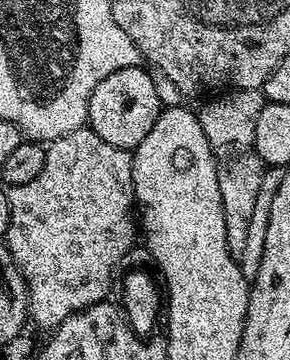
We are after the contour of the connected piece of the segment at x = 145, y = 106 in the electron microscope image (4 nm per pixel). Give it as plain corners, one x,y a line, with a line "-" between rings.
144,66
128,67
111,73
111,77
103,77
99,85
91,93
89,102
88,128
107,145
122,147
124,151
132,152
134,147
151,133
151,125
161,116
163,106
156,93
156,81
152,74
144,71

